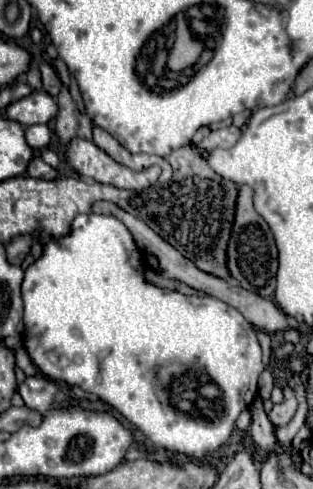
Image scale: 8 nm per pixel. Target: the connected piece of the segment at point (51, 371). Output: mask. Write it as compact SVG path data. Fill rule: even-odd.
M77 215L71 221L69 231L61 237L51 237L43 245L41 257L25 269L21 285L21 295L25 301L25 349L45 377L53 381L67 381L87 393L95 393L155 445L173 453L185 453L193 459L203 459L227 443L237 415L255 399L257 379L265 369L261 361L261 347L253 325L245 321L235 307L213 297L189 297L177 291L161 289L145 281L145 271L145 259L123 221L113 215ZM103 349L107 349L107 353L99 359ZM180 363L188 363L189 369L181 370ZM191 363L201 363L206 367L206 374L221 389L225 404L220 419L209 421L201 415L179 411L171 404L166 389L160 387L162 376L174 378L179 371L190 372L194 370Z

